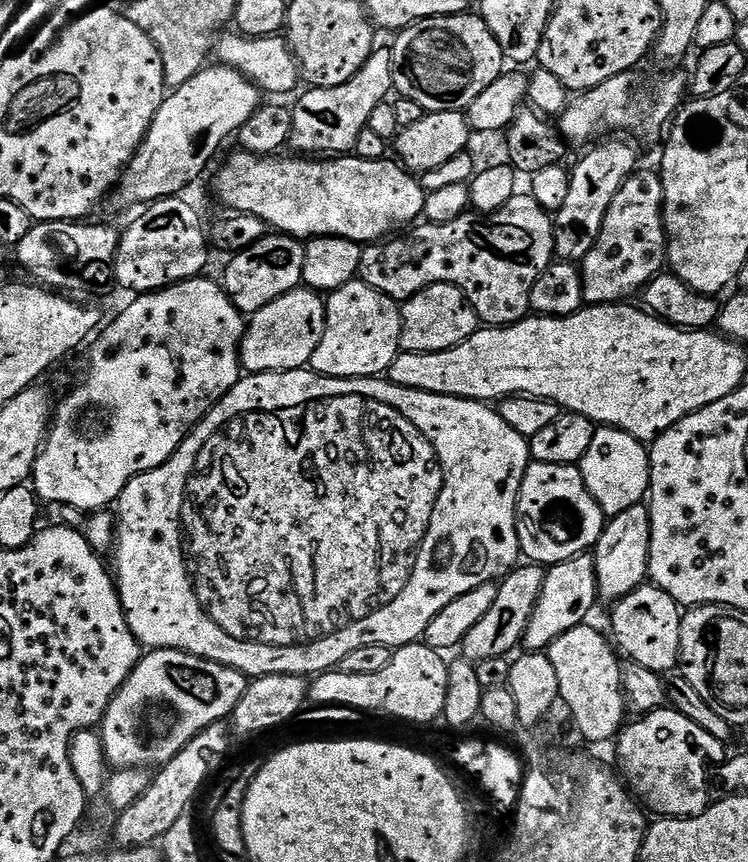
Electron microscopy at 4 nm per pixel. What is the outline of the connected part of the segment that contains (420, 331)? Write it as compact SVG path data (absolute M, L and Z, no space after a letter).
M431 284L426 290L403 301L400 317L400 347L405 352L441 352L468 340L477 330L478 321L472 303L461 288L452 284Z

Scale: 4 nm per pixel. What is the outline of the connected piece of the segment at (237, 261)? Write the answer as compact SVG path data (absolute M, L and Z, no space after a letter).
M269 234L262 237L254 246L235 253L224 268L222 287L234 306L242 313L251 314L270 306L282 294L293 292L302 284L302 262L304 244L297 237L287 234Z

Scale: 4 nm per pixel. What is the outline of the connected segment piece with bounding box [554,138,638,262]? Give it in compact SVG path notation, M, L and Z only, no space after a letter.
M624 138L601 139L585 152L588 153L576 165L571 165L568 177L570 191L566 193L566 202L562 202L559 212L554 216L555 259L560 262L582 262L586 254L590 254L594 242L598 242L602 234L610 202L614 202L614 194L622 190L629 176L638 168L636 152Z

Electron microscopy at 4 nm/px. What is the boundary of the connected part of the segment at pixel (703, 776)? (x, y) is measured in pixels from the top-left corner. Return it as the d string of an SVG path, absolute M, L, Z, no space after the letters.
M665 706L641 715L638 721L632 721L621 729L617 735L616 756L620 760L621 773L631 789L637 790L646 798L645 805L651 812L656 812L662 818L688 819L700 816L708 808L708 764L719 766L726 759L725 743L720 741L709 731L702 730L696 722L690 721L676 709Z

